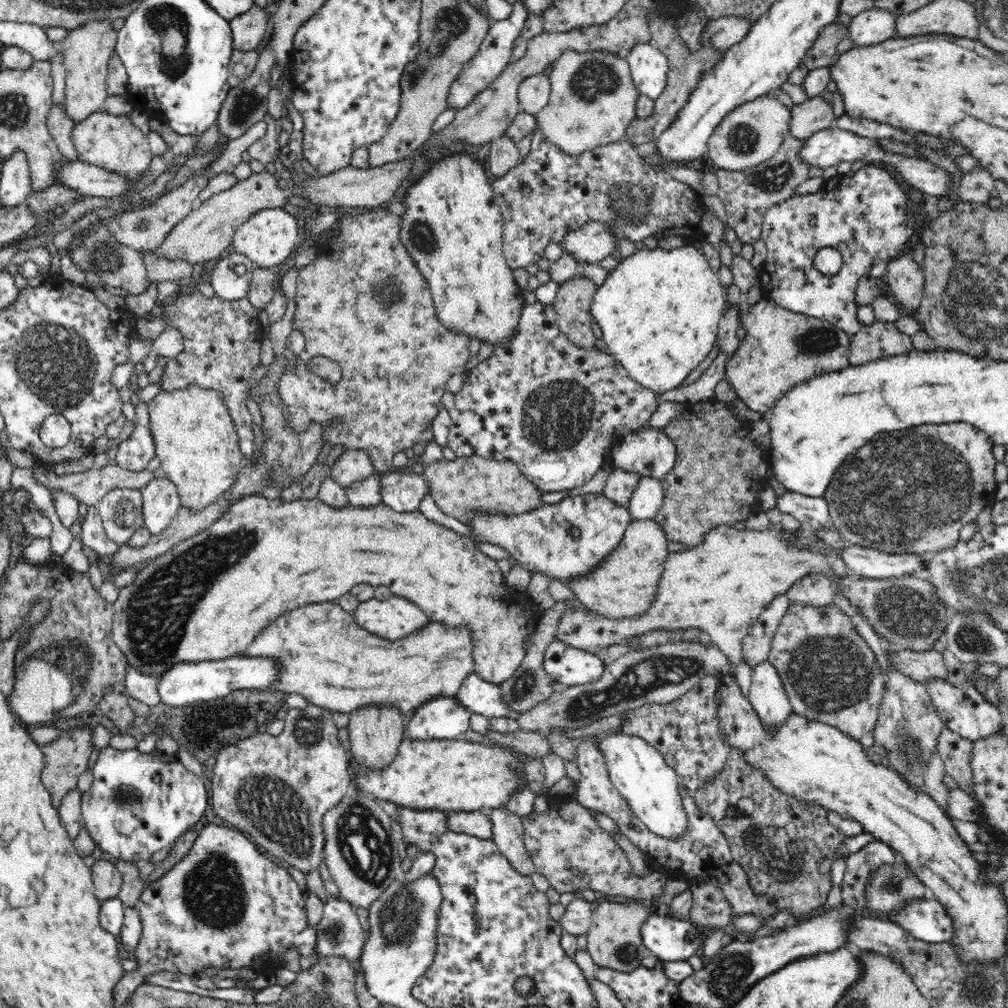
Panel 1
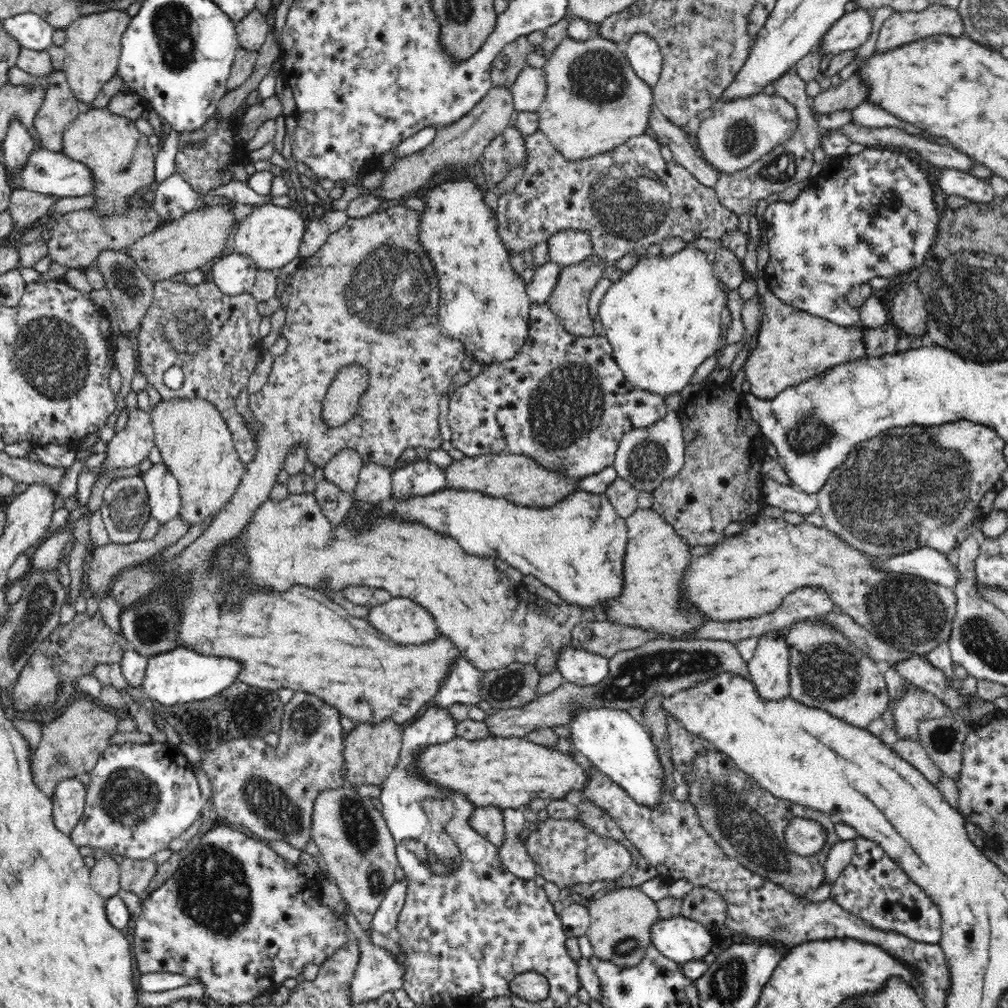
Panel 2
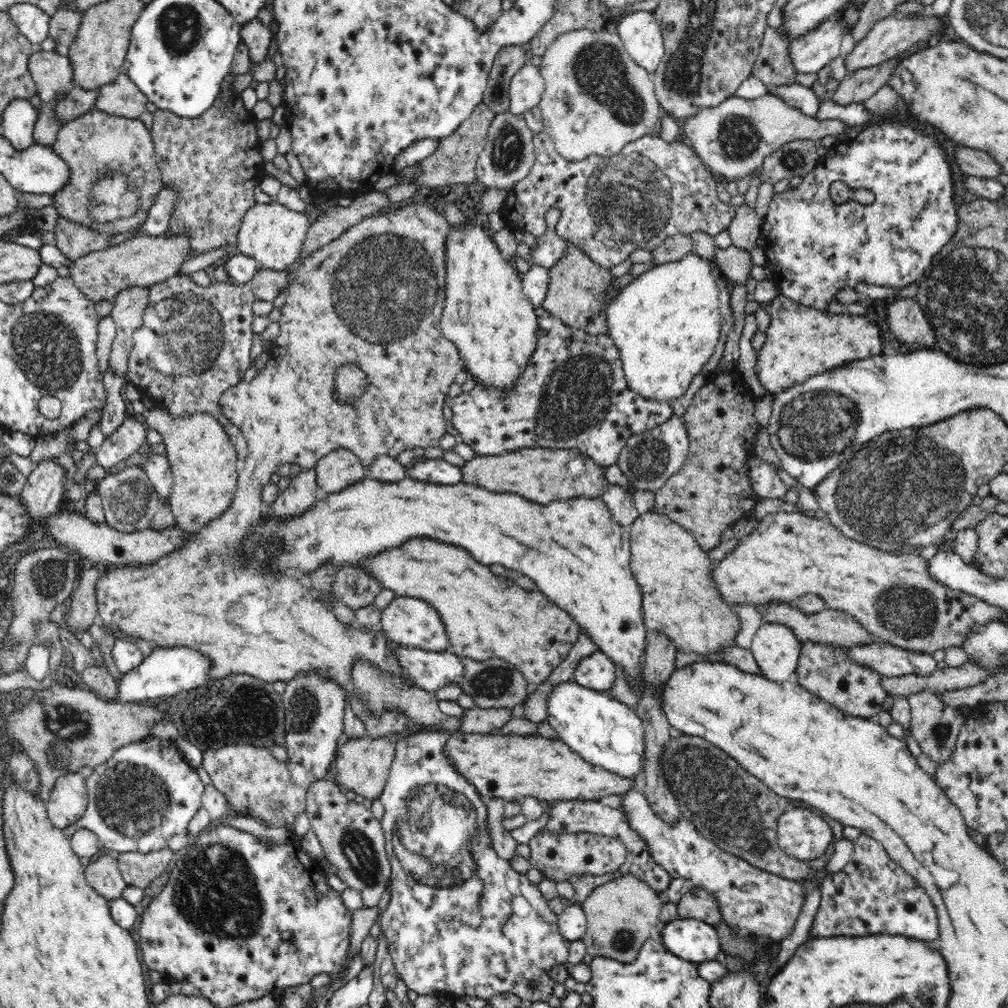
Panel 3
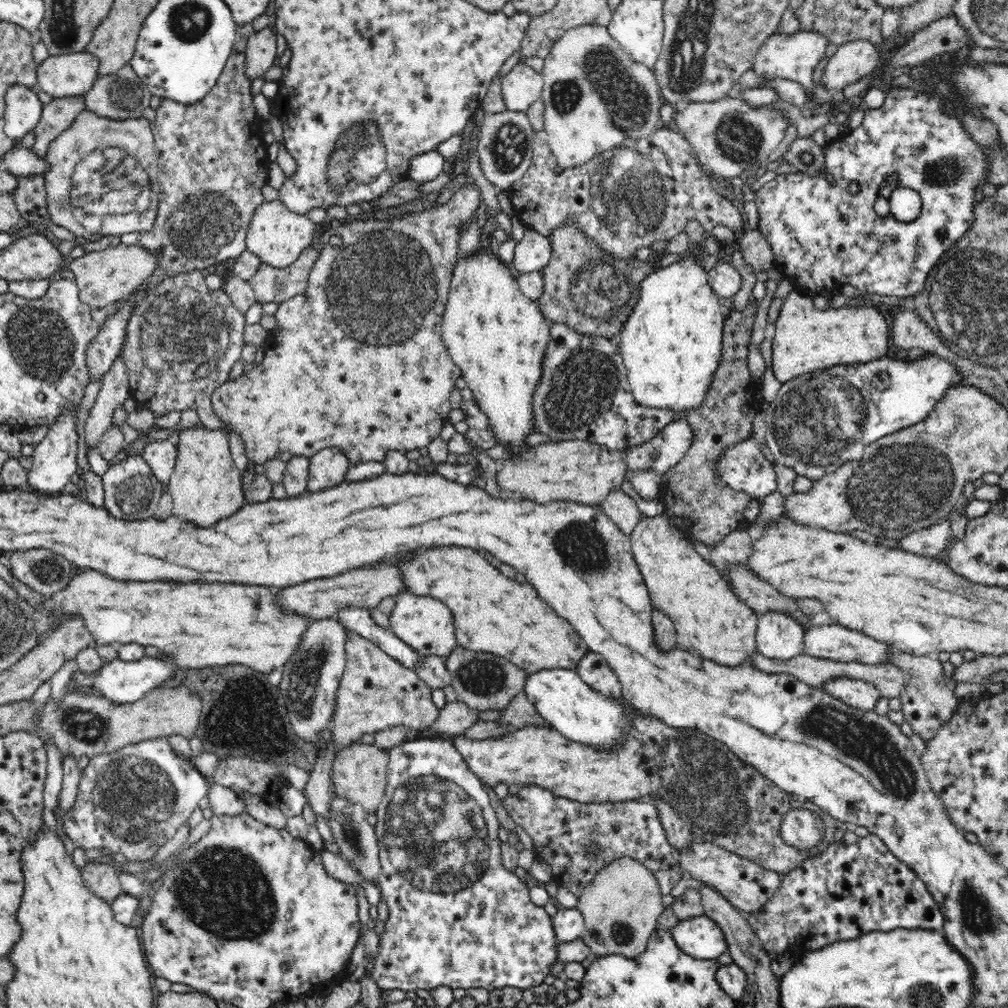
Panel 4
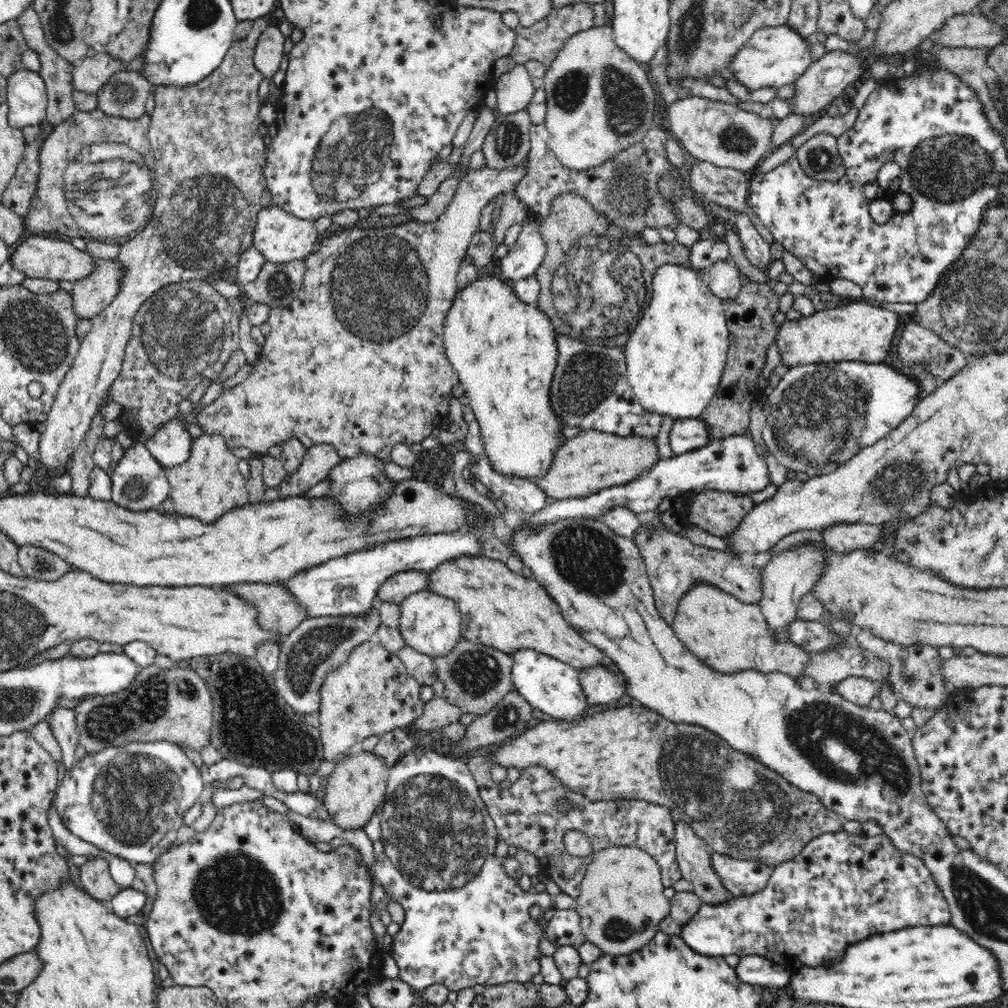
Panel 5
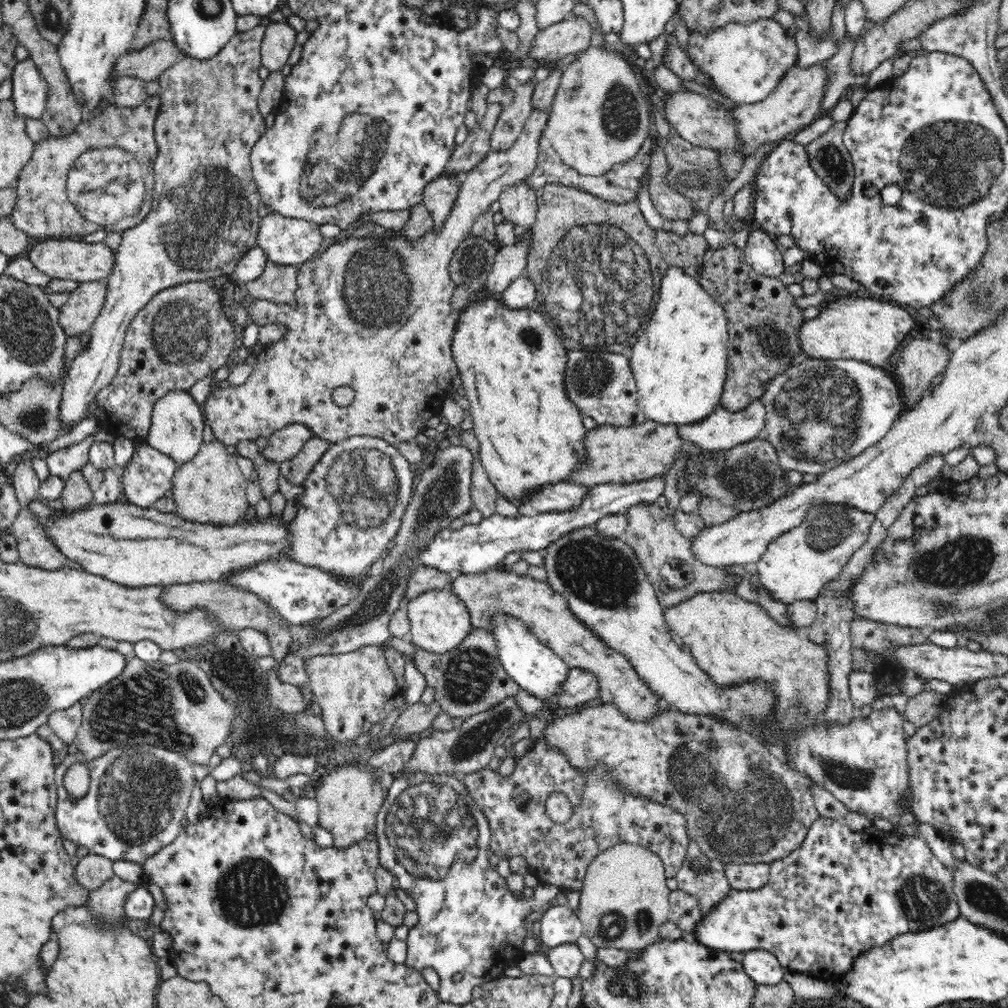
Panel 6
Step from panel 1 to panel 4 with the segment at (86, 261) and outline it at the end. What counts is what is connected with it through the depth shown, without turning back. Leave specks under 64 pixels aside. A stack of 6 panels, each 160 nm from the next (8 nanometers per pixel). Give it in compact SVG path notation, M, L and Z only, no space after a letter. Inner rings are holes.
M127 330L124 344L116 354L116 360L108 368L102 379L101 389L86 422L86 445L97 447L106 430L113 425L113 412L118 405L131 397L129 376L123 357L123 348L127 343Z

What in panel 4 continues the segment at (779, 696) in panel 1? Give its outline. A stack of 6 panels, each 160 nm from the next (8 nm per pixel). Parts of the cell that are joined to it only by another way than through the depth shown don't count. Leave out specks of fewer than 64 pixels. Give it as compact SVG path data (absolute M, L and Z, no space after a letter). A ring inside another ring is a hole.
M768 611L758 618L756 650L770 659L790 660L804 654L804 635L804 629L796 619L780 611Z

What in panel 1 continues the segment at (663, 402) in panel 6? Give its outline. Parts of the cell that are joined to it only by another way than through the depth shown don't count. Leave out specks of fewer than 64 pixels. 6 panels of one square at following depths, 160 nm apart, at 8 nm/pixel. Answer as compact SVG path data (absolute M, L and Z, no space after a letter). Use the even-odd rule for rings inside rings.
M687 243L683 247L671 250L660 247L648 249L639 246L632 255L626 258L618 257L616 266L607 272L607 277L604 282L600 286L597 286L590 304L590 314L596 324L601 328L603 340L610 349L610 354L628 371L630 378L638 382L638 384L653 390L655 393L663 393L680 386L686 380L686 376L710 354L710 350L714 348L716 342L720 318L722 318L722 315L730 306L732 304L727 301L726 287L720 282L717 273L710 268L709 262L702 254L700 247L692 243Z

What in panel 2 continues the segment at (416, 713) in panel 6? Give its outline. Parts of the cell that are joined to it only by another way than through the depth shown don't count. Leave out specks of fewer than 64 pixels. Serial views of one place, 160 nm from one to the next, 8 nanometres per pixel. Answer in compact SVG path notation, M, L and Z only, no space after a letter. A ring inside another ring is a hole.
M654 639L653 641L643 644L640 648L629 651L617 652L609 658L609 673L606 678L598 684L590 686L577 686L576 684L565 682L559 688L556 688L550 694L541 694L532 702L525 704L523 707L513 709L497 709L495 714L488 715L485 723L488 728L502 738L523 737L529 732L539 728L555 728L557 726L569 726L578 711L587 709L588 707L606 708L612 710L630 710L630 708L643 708L645 704L654 697L666 698L694 688L696 684L714 678L716 675L723 672L750 679L747 664L742 661L742 655L733 643L725 640L710 640L710 639Z

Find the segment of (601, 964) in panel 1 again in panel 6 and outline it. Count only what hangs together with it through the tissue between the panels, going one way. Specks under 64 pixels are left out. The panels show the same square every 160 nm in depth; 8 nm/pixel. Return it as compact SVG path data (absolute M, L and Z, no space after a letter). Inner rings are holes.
M620 843L596 854L588 865L580 888L580 904L577 916L583 927L583 935L590 938L599 948L614 948L627 952L642 951L648 945L654 944L660 934L660 926L670 921L671 907L669 895L671 891L666 887L665 868L660 857L645 846Z

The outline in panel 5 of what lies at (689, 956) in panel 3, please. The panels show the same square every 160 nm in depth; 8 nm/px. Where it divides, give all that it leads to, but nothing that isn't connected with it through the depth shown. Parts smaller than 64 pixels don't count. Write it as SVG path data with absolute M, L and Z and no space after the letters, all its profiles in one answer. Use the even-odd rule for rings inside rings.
M838 831L813 838L792 860L773 867L768 885L758 894L731 897L726 906L703 904L679 936L697 954L762 956L792 974L802 966L830 965L844 957L848 945L868 937L914 926L949 925L950 912L942 891L916 855L896 849L884 833L864 836Z

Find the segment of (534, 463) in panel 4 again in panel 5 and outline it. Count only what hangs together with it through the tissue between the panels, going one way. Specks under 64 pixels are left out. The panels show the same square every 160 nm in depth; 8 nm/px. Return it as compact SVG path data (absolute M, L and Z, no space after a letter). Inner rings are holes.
M590 430L580 431L577 436L566 440L555 449L550 469L544 474L530 479L538 486L546 498L555 501L582 498L596 494L604 488L624 486L648 472L659 461L655 440L630 436L615 436Z

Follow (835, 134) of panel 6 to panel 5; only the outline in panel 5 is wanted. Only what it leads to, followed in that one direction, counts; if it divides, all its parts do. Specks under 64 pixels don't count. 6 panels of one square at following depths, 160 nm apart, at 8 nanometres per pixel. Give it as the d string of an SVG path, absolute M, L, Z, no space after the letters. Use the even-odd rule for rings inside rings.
M820 133L809 138L796 151L805 174L816 180L838 180L844 176L844 163L838 155L834 136Z

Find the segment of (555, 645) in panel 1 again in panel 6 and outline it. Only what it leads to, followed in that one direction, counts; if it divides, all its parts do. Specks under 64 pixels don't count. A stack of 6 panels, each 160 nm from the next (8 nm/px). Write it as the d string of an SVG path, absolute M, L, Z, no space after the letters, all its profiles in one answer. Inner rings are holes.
M570 669L566 688L556 700L558 706L572 708L583 702L590 702L599 697L600 681L592 672L582 669Z

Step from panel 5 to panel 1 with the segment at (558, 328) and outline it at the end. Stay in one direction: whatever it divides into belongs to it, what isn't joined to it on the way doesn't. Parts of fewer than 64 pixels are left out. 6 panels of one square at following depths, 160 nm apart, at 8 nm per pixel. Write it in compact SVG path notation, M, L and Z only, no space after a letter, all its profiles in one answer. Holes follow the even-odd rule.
M576 275L559 286L551 306L556 311L559 329L576 347L584 350L596 348L592 331L590 304L597 285L588 278Z

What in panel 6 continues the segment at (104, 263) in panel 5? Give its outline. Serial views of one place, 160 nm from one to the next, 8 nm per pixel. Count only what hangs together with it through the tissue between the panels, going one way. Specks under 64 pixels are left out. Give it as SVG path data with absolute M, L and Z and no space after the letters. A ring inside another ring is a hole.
M106 280L79 283L59 309L59 323L70 336L87 334L96 316L104 306L107 293Z

